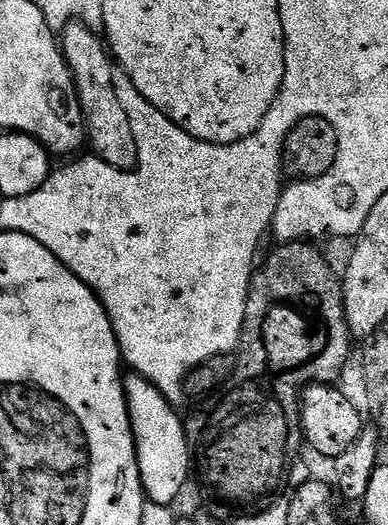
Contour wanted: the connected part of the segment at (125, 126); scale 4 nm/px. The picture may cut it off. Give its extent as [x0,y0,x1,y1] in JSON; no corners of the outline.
[59,22,136,172]

